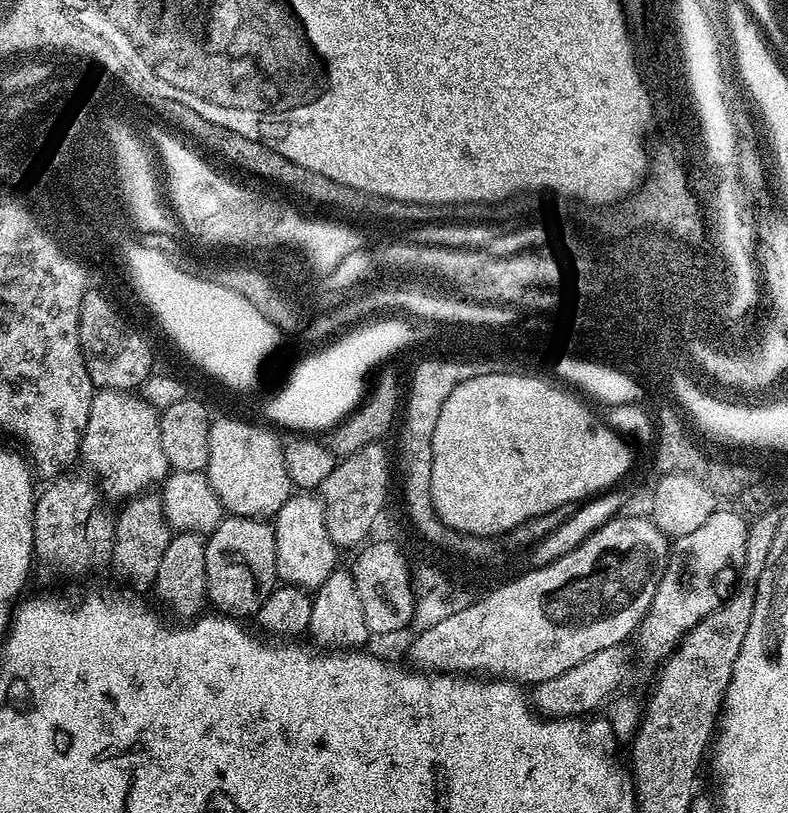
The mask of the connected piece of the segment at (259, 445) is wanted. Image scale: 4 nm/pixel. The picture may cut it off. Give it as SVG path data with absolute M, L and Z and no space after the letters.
M221 418L216 428L209 430L210 458L206 471L225 513L272 518L293 495L294 485L286 474L281 437L276 437L277 433L271 427L263 427L247 424L244 420Z

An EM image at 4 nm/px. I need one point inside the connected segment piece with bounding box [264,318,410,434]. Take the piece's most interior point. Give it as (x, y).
(327, 388)

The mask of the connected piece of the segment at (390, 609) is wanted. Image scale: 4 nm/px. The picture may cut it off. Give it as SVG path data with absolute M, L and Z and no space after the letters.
M374 540L365 543L355 553L356 561L350 564L350 571L358 598L362 598L362 614L366 618L369 633L388 636L391 632L402 631L404 627L407 629L411 623L416 601L412 591L413 569L408 568L408 560L400 553L398 545L388 540Z

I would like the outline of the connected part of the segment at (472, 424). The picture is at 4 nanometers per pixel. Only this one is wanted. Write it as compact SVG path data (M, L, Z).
M481 372L459 384L446 398L434 426L430 470L432 505L446 528L500 538L531 516L560 508L563 500L584 502L598 490L613 487L613 479L626 463L629 441L617 429L596 421L582 401L536 376Z

